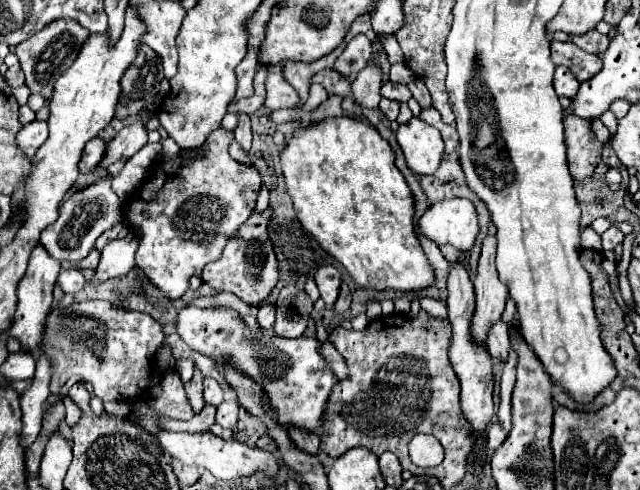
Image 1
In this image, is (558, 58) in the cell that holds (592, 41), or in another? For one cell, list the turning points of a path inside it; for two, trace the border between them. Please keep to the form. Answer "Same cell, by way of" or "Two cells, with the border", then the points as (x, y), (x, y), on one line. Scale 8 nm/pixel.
Two cells, with the border (571, 40), (572, 43), (575, 43), (580, 49), (583, 49), (584, 51), (587, 51), (588, 53), (594, 55), (601, 56)

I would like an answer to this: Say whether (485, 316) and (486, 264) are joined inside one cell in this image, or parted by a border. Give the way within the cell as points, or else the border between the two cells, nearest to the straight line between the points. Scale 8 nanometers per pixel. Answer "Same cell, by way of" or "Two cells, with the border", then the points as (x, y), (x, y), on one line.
Same cell, by way of (490, 290)

